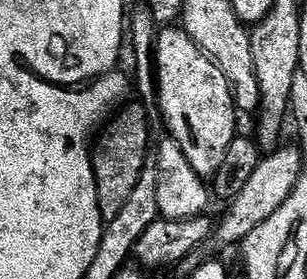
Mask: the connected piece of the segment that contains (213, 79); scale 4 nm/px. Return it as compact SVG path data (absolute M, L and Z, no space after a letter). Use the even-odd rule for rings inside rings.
M167 26L158 33L154 44L157 73L157 108L167 119L170 139L176 140L189 158L189 166L199 176L214 178L225 162L225 150L237 135L237 109L225 74L193 42L182 27Z

